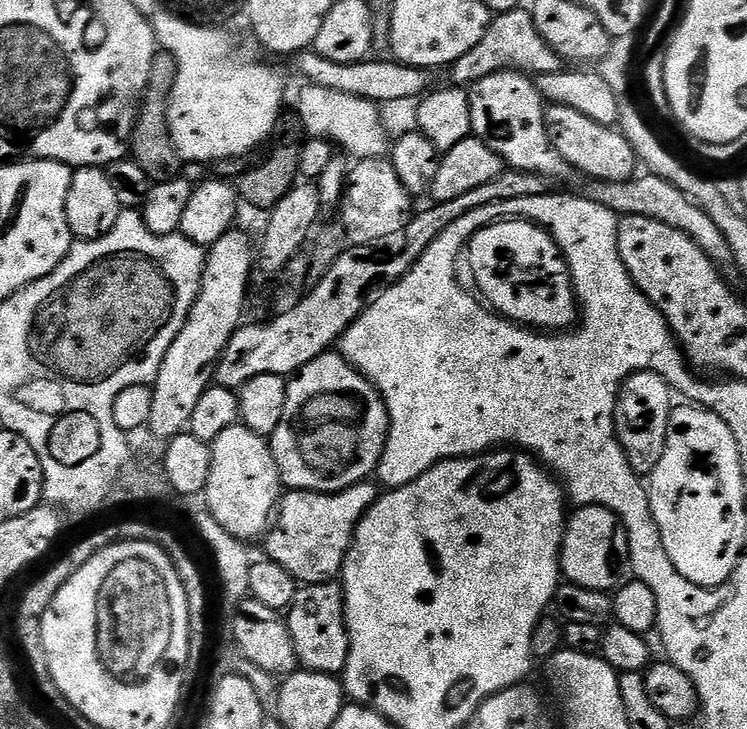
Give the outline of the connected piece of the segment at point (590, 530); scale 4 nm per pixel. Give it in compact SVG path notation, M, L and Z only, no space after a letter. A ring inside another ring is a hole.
M586 504L577 507L575 511L573 516L571 513L567 517L564 541L560 547L560 571L563 579L586 590L611 593L620 587L630 568L628 531L609 508Z

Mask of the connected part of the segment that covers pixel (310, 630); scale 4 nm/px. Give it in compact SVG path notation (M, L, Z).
M339 583L305 584L297 591L294 602L286 609L290 638L294 642L296 658L301 669L336 676L343 673L350 654L350 638L344 617L344 590Z

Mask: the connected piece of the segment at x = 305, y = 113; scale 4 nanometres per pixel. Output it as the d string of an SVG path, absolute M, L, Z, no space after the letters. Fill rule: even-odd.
M303 85L296 109L302 118L303 126L313 139L331 140L340 144L353 159L369 160L385 157L390 150L390 140L380 118L380 108L375 101L342 94L341 91L327 90L316 85Z

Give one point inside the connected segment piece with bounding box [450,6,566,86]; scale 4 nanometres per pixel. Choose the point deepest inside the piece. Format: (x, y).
(512, 41)

